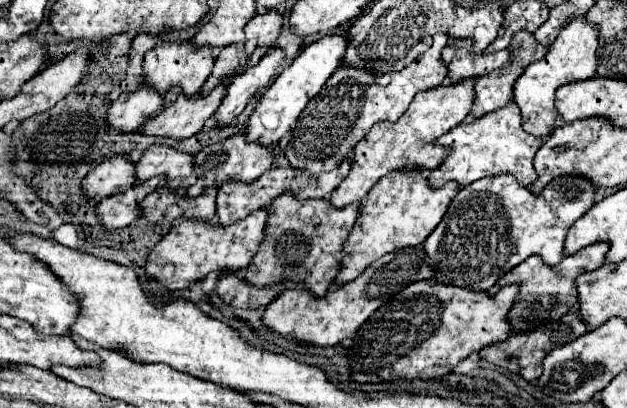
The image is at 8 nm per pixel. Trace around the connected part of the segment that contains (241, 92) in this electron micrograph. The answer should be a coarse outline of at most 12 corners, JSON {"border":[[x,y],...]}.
{"border":[[272,47],[256,67],[230,79],[214,113],[216,127],[232,125],[272,81],[284,51]]}

